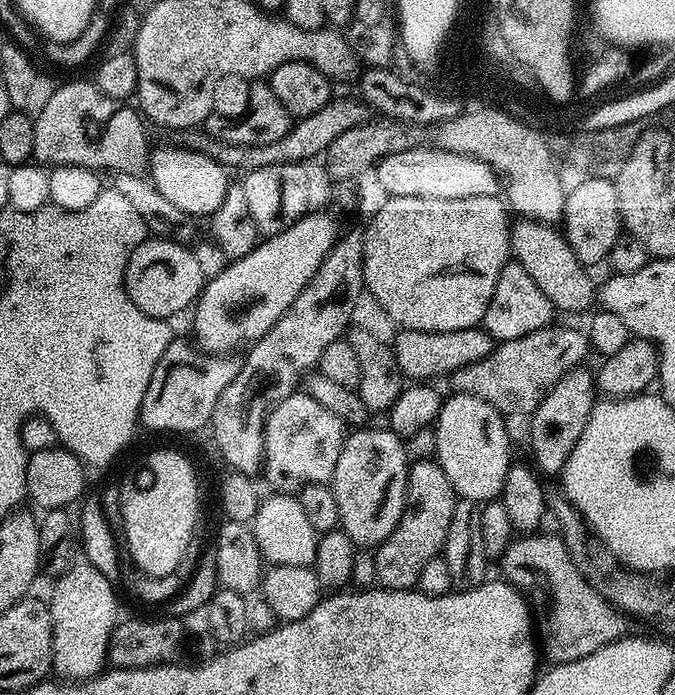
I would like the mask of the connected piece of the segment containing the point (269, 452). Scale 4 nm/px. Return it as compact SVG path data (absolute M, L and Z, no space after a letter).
M297 390L290 396L277 399L274 407L269 411L268 419L264 422L264 463L262 465L262 476L268 479L269 489L275 490L280 494L296 494L304 487L305 483L309 484L328 484L331 481L334 470L338 466L338 454L344 445L346 435L346 426L334 414L330 414L330 410L326 410L326 406L321 406L319 402L314 402L314 398L310 398L307 391Z

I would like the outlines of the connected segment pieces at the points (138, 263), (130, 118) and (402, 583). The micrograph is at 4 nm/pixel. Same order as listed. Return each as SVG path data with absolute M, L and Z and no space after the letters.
M145 238L133 247L124 271L124 288L130 302L147 316L167 320L168 316L186 311L195 305L204 290L206 275L187 243L163 238Z
M76 80L73 84L64 84L44 105L40 113L34 116L34 150L32 160L41 166L82 166L93 170L103 170L108 174L118 172L145 171L150 155L150 143L144 128L140 125L142 116L131 103L121 102L102 94L95 83L84 80Z
M416 458L411 461L408 470L408 503L404 505L404 513L394 526L390 538L386 538L375 549L376 558L376 584L381 588L406 592L416 588L418 574L426 567L430 558L441 555L446 542L446 530L450 530L450 517L454 515L454 506L457 502L454 486L450 486L450 478L440 469L440 465L432 458Z

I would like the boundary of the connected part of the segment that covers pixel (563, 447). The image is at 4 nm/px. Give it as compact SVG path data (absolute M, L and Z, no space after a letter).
M584 366L575 368L560 378L529 417L530 448L535 462L533 465L545 477L559 475L563 471L598 399L595 375L586 369Z

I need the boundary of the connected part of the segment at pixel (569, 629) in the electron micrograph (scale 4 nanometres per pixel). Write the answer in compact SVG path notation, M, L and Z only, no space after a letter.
M524 534L513 539L512 545L500 557L498 567L504 571L502 576L507 583L515 584L529 597L539 592L544 595L548 617L544 620L543 655L545 652L553 665L573 664L629 635L629 617L605 600L599 588L572 560L570 550L559 535L540 535Z

